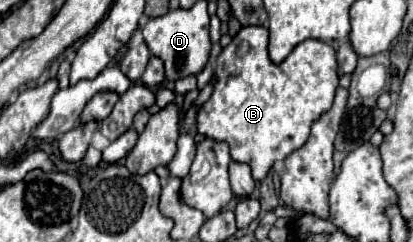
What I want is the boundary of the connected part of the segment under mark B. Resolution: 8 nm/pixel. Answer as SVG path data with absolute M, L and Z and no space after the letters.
M243 27L233 37L233 41L217 57L217 83L213 95L197 113L197 133L205 139L227 141L233 161L247 163L257 183L267 177L275 161L285 159L289 153L305 145L311 125L331 109L335 89L339 85L337 57L335 49L329 43L305 39L291 51L291 55L281 65L275 65L267 55L267 39L269 31L265 27Z

